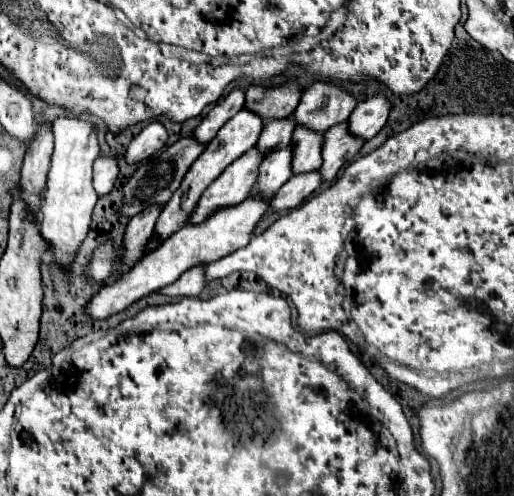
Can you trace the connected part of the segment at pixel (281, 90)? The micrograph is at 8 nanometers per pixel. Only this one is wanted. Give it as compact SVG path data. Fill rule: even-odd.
M288 79L278 87L252 85L246 91L246 107L264 119L282 119L292 115L300 103L300 95L302 87L294 79Z

